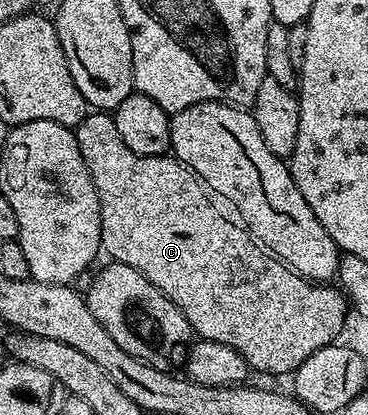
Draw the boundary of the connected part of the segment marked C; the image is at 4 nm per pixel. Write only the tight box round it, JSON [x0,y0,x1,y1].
[74,109,350,376]

